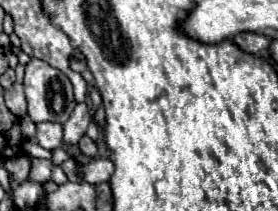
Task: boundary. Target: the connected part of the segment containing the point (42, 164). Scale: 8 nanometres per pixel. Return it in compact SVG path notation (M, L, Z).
M30 158L30 174L28 174L28 180L32 180L32 182L40 182L40 184L46 184L46 182L50 182L52 168L54 168L52 160Z

